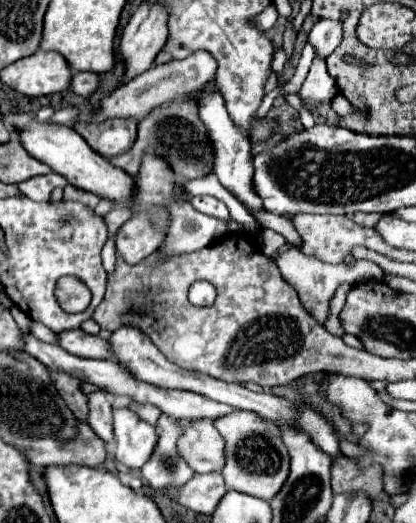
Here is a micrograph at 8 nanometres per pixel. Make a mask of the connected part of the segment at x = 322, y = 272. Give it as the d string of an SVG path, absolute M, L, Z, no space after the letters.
M291 248L291 250L287 250L287 252L281 252L281 254L277 256L277 266L279 266L281 276L285 278L285 282L291 284L291 286L297 290L299 300L301 300L301 304L305 306L305 310L307 310L321 326L325 326L325 320L329 318L329 306L331 306L333 294L335 294L337 286L339 286L343 280L365 282L365 280L375 280L375 278L379 280L379 278L383 278L383 270L377 268L373 262L357 260L353 266L345 266L345 264L331 266L331 264L319 262L317 258L311 258L311 256L301 254L299 248Z

